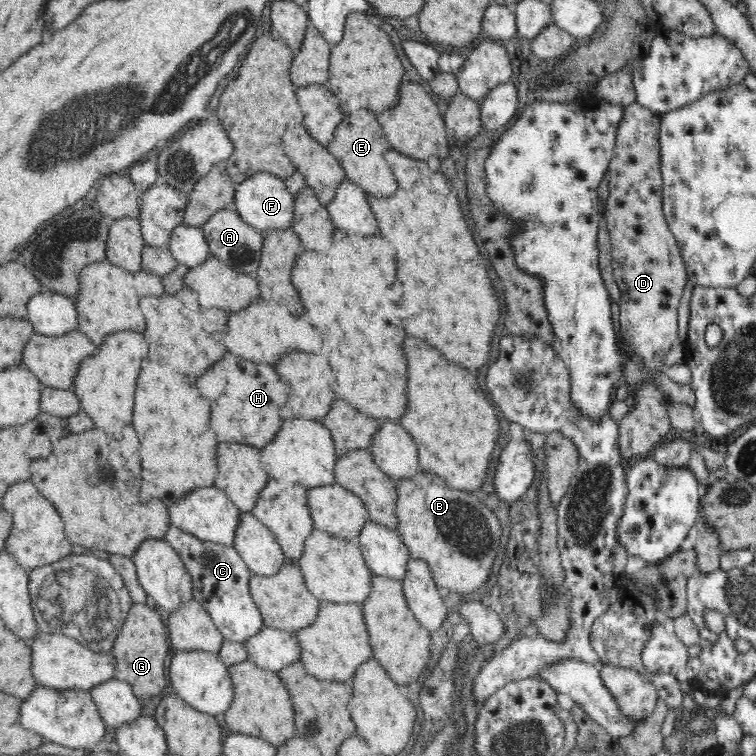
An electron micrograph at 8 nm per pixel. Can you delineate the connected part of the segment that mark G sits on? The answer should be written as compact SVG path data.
M133 603L111 652L116 659L114 678L126 681L139 699L158 696L168 684L168 676L164 672L166 658L170 656L167 634L162 615L152 603Z

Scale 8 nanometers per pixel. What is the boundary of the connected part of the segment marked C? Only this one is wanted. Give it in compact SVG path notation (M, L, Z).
M168 525L163 538L180 557L181 564L189 575L192 598L208 611L209 618L224 639L244 643L254 633L260 632L263 620L248 586L252 573L234 547L200 540L200 537L172 525Z

